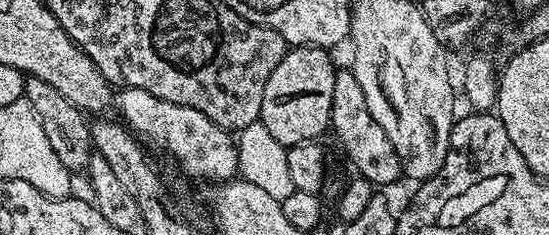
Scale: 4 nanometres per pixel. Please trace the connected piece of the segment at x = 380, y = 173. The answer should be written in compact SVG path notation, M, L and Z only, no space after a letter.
M335 70L332 85L332 109L330 110L330 127L332 135L338 138L340 146L346 150L350 163L361 178L373 183L375 188L386 189L389 183L403 178L400 157L396 149L392 149L392 141L388 141L388 133L376 125L376 117L368 113L368 101L364 101L364 89L360 89L360 81L356 81L353 70Z

